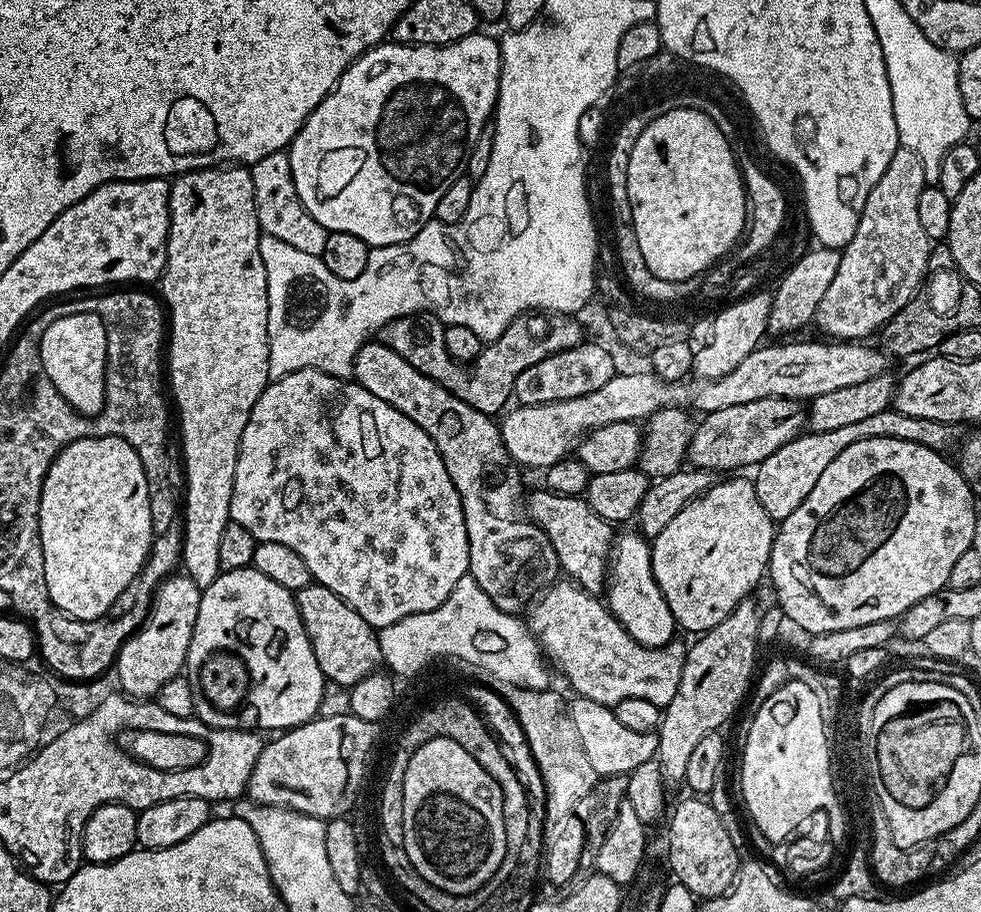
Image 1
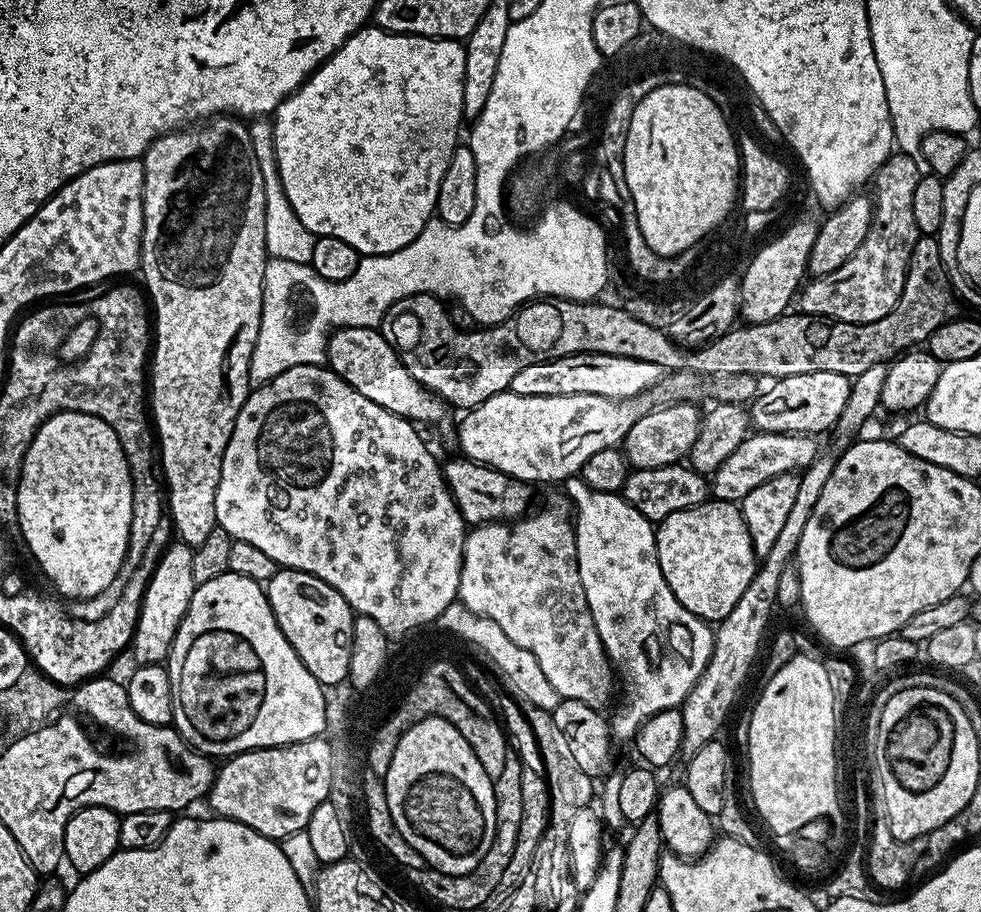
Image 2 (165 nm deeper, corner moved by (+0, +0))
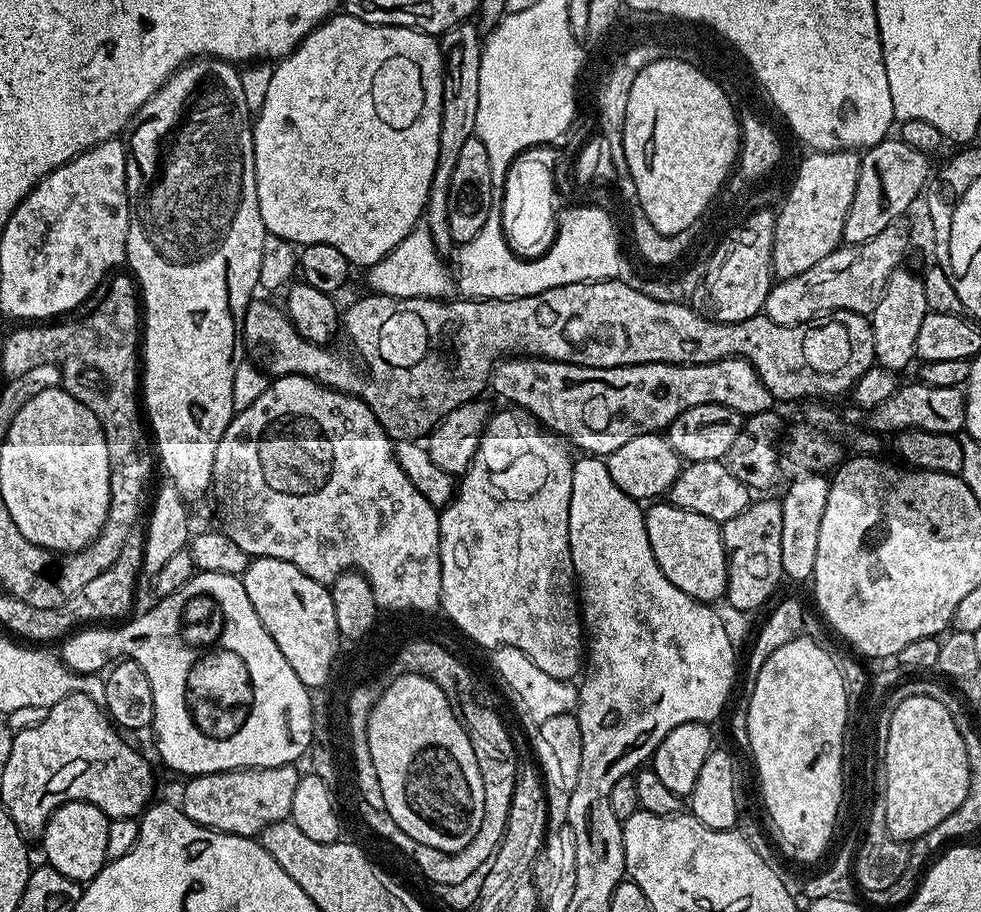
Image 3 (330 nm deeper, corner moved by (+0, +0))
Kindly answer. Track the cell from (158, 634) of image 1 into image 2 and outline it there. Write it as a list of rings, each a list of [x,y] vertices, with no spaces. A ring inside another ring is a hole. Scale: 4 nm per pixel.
[[[169,543],[148,580],[144,600],[140,603],[140,617],[136,619],[136,635],[132,637],[130,652],[136,655],[135,663],[158,664],[168,659],[174,634],[190,606],[190,598],[196,589],[194,574],[190,574],[192,548],[189,544]]]

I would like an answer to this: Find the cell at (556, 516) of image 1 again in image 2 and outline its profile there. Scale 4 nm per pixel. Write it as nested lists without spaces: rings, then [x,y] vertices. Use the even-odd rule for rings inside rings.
[[[467,458],[444,460],[442,471],[444,481],[464,519],[465,525],[494,524],[497,522],[515,522],[529,511],[533,485],[515,480],[513,476],[502,474],[485,464],[475,464]]]

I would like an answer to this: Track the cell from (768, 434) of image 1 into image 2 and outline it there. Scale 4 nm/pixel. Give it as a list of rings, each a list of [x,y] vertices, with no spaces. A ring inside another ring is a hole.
[[[814,370],[814,374],[790,374],[790,378],[782,378],[769,383],[768,392],[761,391],[750,404],[750,424],[755,431],[773,432],[774,434],[802,434],[819,437],[820,432],[831,433],[835,429],[843,407],[850,399],[853,377],[846,374],[834,374],[830,370]]]

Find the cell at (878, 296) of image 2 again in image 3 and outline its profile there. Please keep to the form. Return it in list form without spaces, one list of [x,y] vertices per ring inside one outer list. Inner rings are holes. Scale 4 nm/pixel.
[[[904,222],[886,226],[882,234],[874,234],[874,238],[861,244],[841,246],[826,258],[822,258],[822,262],[810,266],[808,272],[773,283],[764,303],[763,315],[779,324],[807,324],[821,314],[837,312],[871,314],[886,290],[890,274],[901,267],[903,260],[900,259],[903,258],[907,248],[908,228]]]

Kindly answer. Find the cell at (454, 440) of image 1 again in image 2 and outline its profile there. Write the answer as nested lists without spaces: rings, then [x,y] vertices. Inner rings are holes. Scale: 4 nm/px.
[[[337,328],[328,338],[327,367],[345,380],[358,394],[378,402],[387,412],[417,425],[440,424],[448,416],[449,405],[434,392],[429,392],[406,370],[400,356],[376,328]]]

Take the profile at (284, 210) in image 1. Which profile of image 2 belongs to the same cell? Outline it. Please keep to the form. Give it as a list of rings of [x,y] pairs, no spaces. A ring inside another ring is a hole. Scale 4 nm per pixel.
[[[256,118],[248,124],[250,142],[254,146],[254,158],[258,158],[258,170],[262,170],[262,182],[266,190],[266,251],[269,257],[282,262],[298,262],[299,264],[311,264],[314,258],[314,242],[316,235],[306,226],[302,226],[302,218],[294,214],[294,206],[286,198],[282,190],[282,178],[278,174],[278,162],[274,150],[274,138],[272,137],[272,120],[268,118]]]

